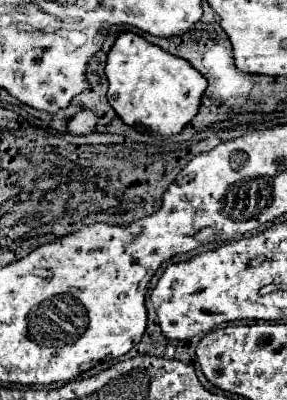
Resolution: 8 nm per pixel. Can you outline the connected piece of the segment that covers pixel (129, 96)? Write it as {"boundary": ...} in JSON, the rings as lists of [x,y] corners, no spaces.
{"boundary":[[[120,33],[108,53],[106,77],[110,83],[108,103],[118,117],[136,131],[172,137],[180,133],[198,113],[206,79],[184,59],[162,51],[136,33]]]}

